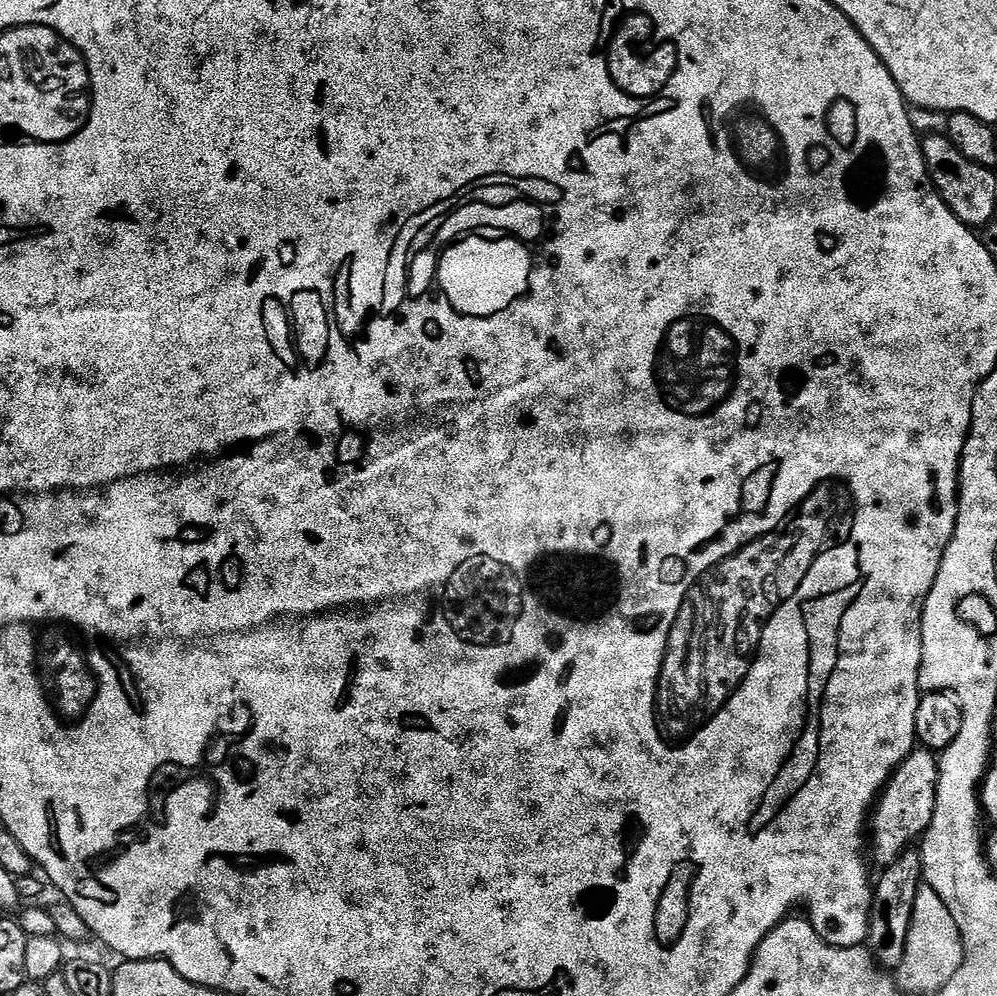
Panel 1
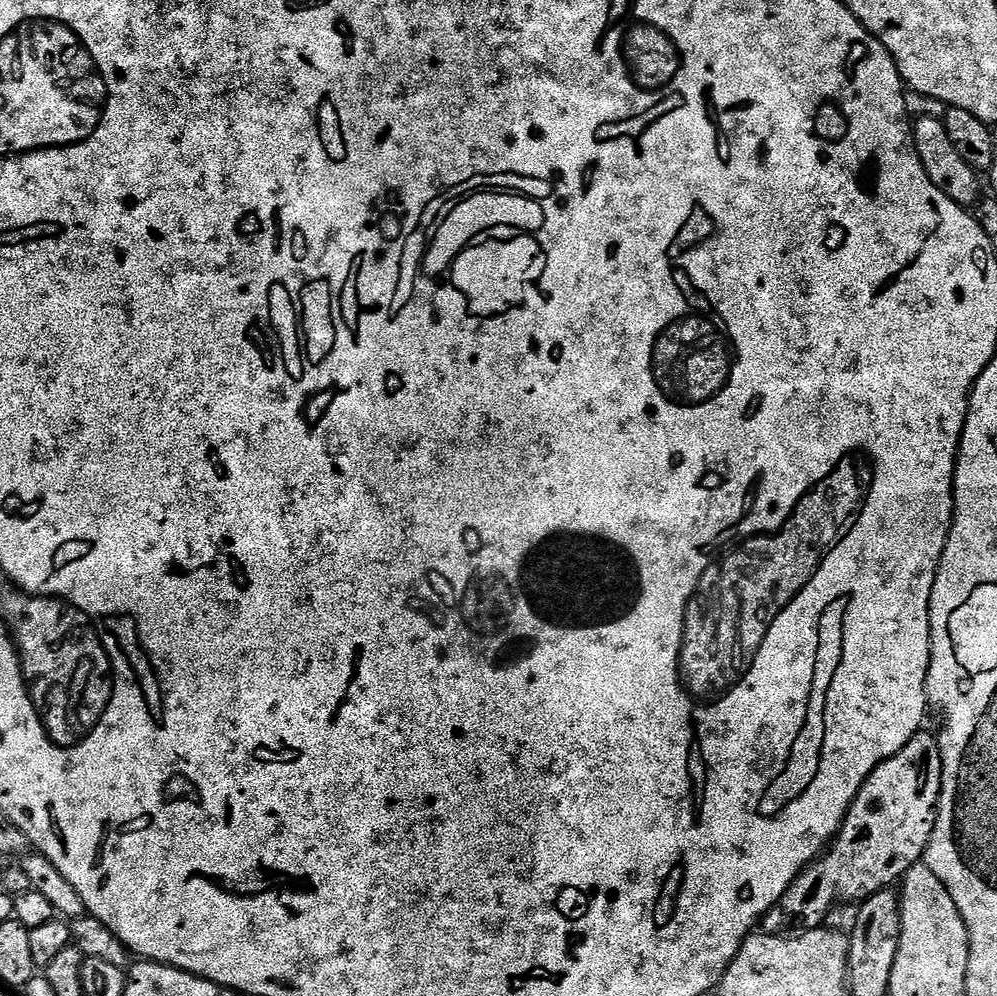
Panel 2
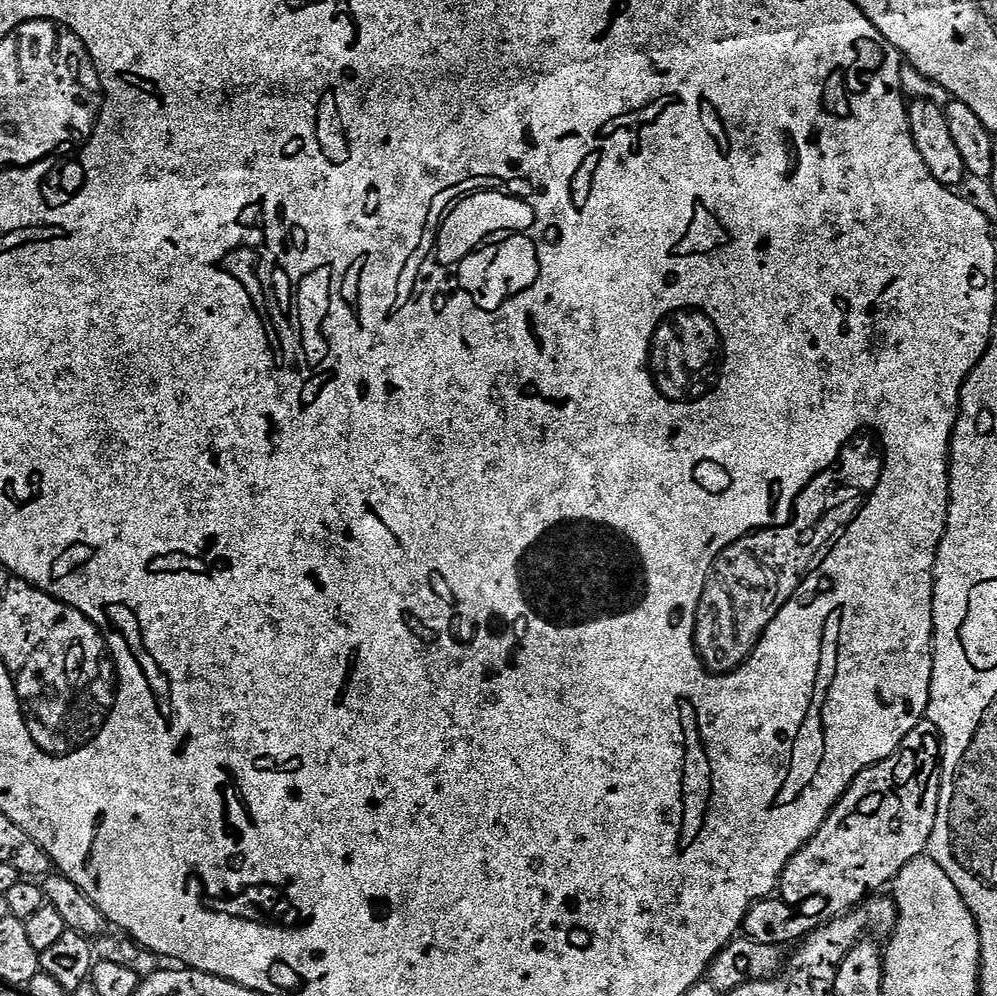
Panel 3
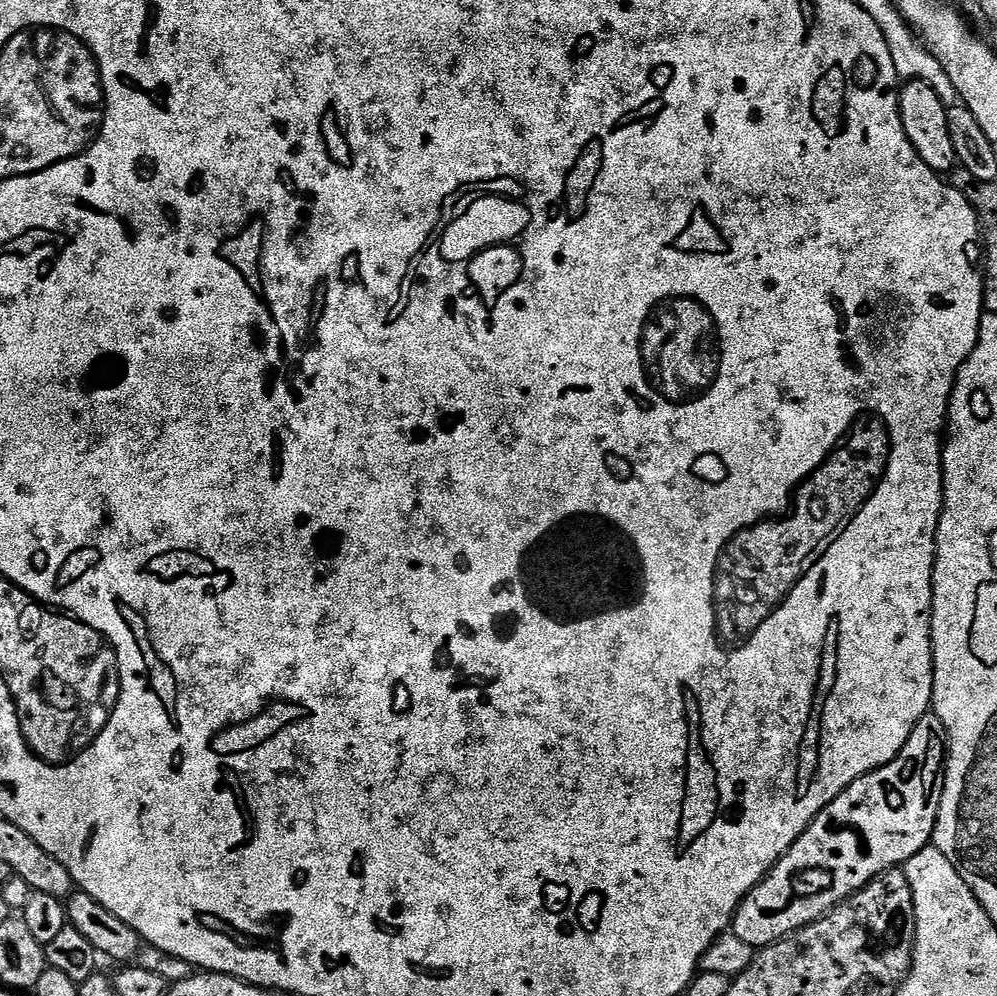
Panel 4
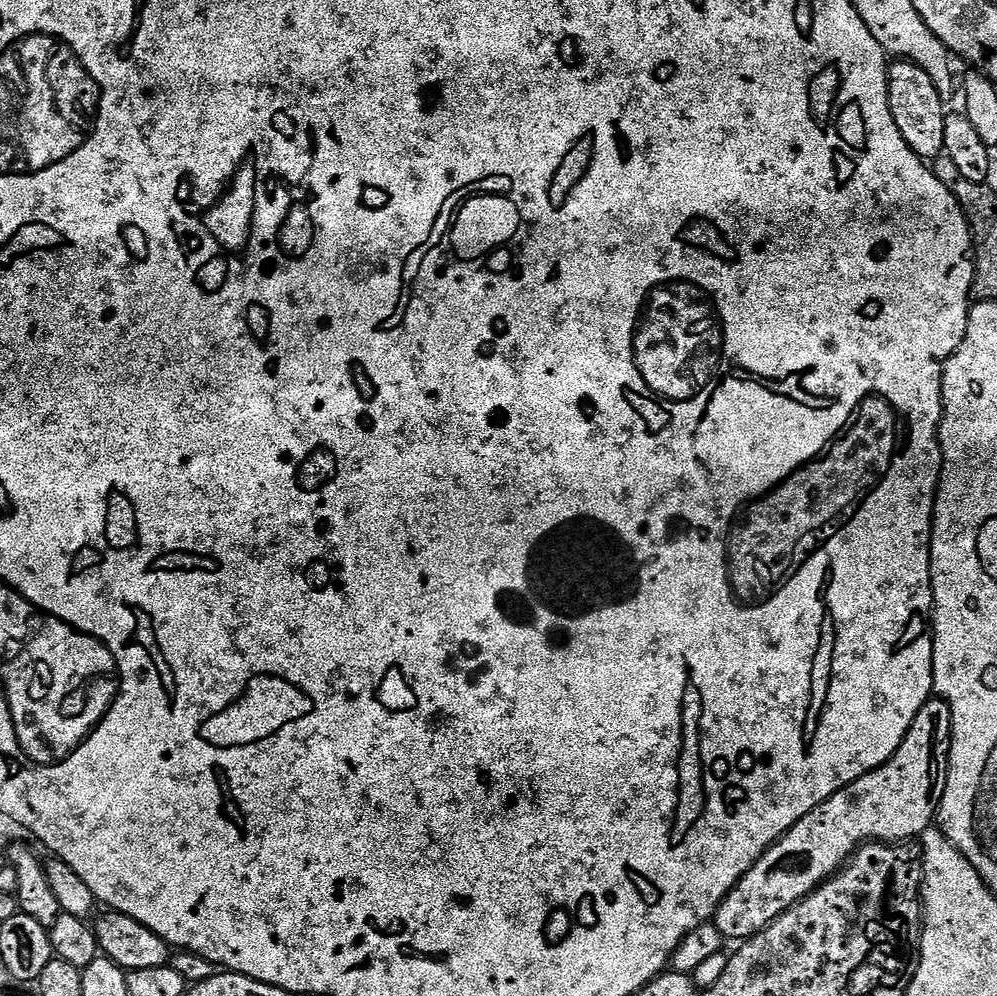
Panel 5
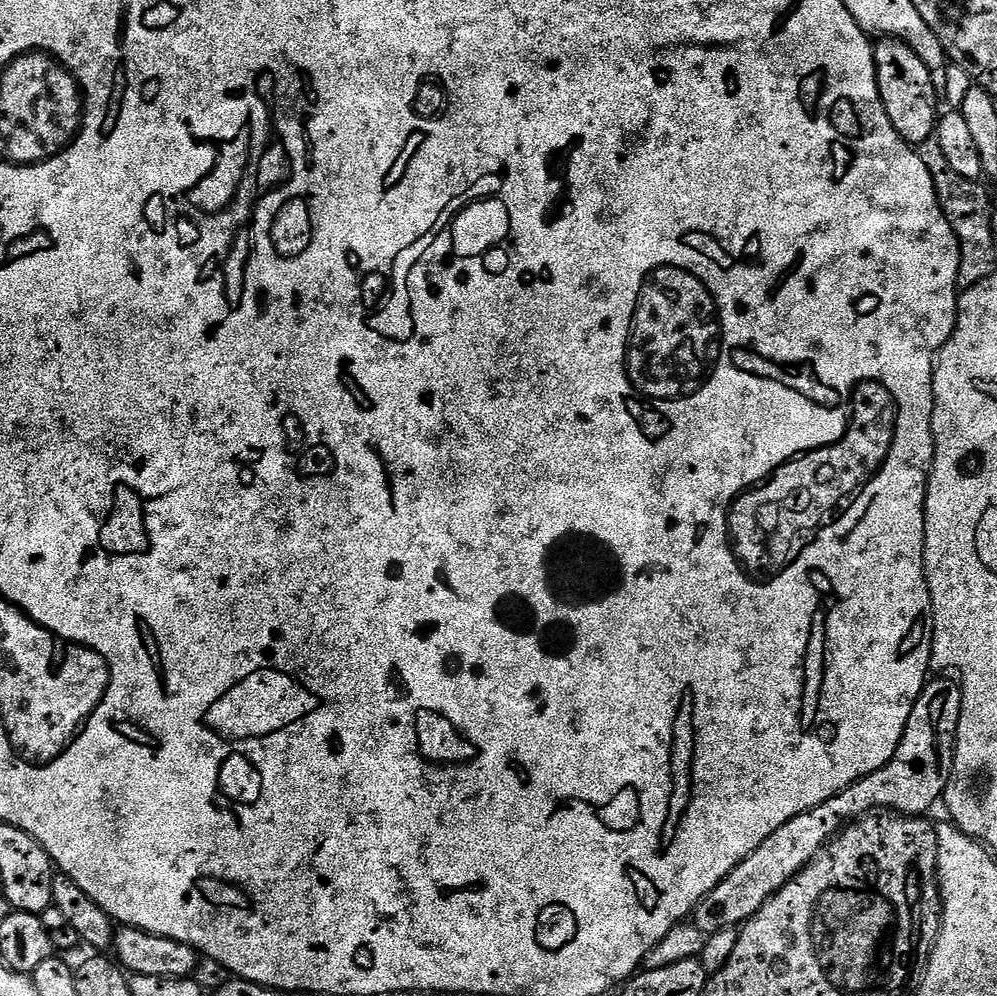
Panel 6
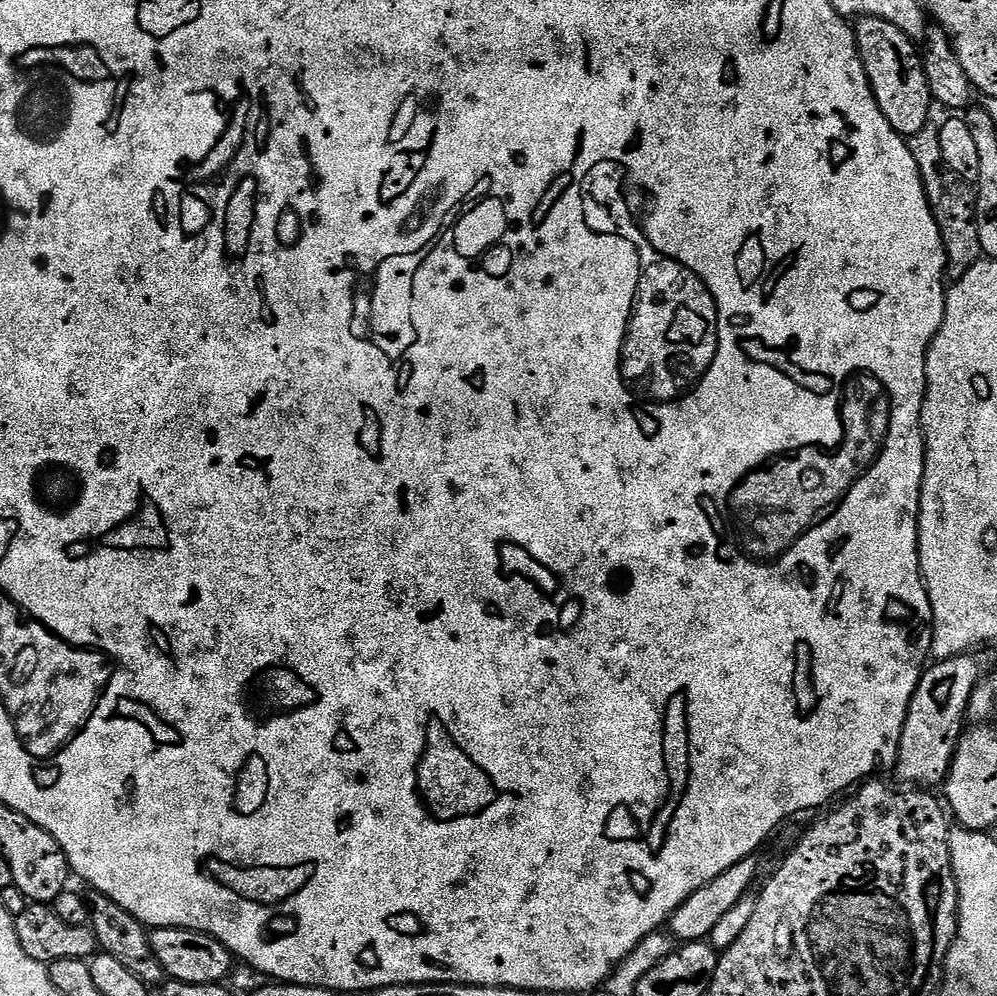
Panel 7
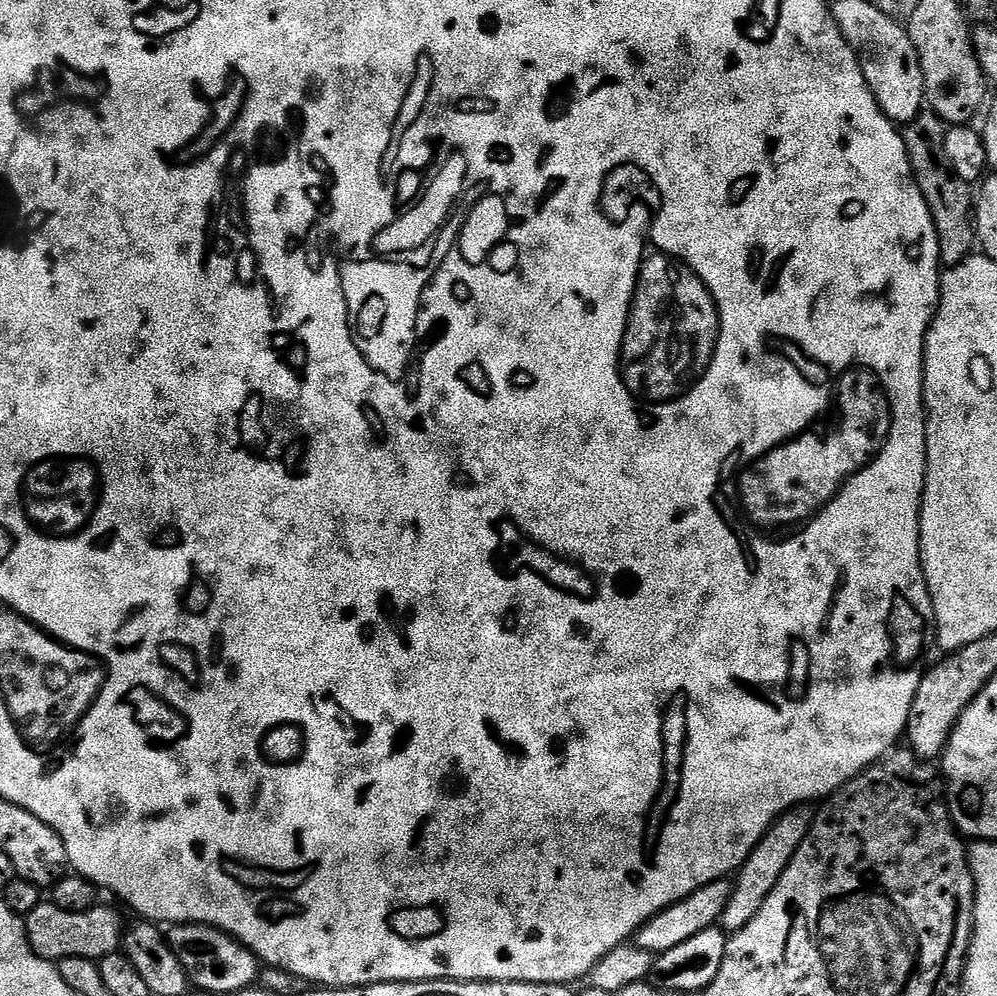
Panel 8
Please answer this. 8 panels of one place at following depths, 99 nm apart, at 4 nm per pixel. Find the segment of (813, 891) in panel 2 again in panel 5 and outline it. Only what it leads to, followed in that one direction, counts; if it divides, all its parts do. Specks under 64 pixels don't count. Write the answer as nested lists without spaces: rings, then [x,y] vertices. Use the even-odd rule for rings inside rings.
[[[930,698],[918,710],[916,721],[910,726],[902,746],[891,756],[881,768],[867,772],[853,784],[848,784],[840,792],[834,793],[825,804],[819,804],[814,811],[806,814],[794,827],[785,834],[777,844],[766,849],[762,858],[740,879],[726,894],[726,898],[718,906],[714,923],[725,941],[743,942],[756,936],[770,922],[777,920],[790,906],[794,906],[802,898],[806,898],[825,880],[835,876],[856,849],[869,842],[912,842],[930,827],[938,816],[938,805],[946,790],[948,777],[948,755],[952,749],[952,715],[950,706],[939,698]]]

